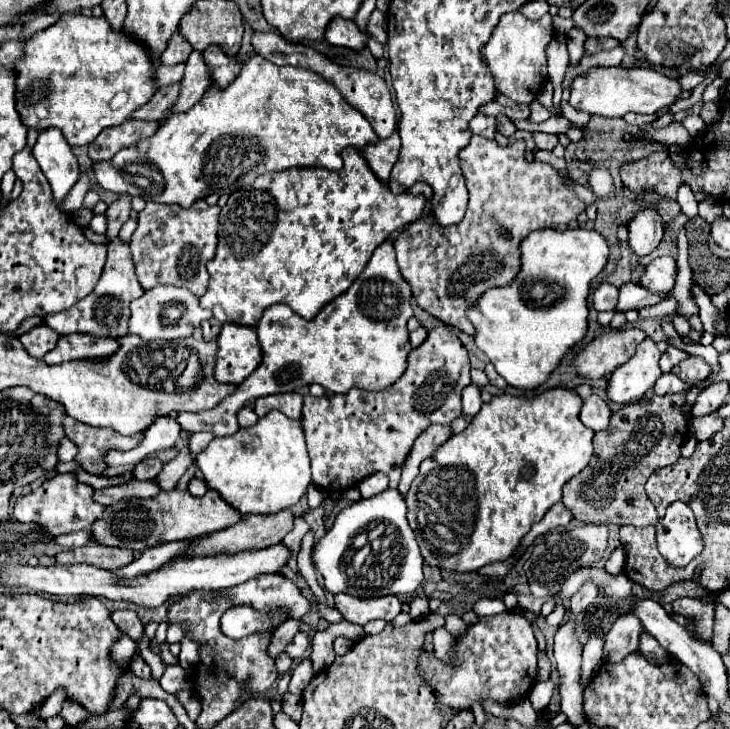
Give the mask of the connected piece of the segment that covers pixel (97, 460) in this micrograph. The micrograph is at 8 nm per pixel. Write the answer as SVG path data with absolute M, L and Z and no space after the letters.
M69 416L65 420L65 432L67 432L67 438L79 446L79 454L77 454L75 462L91 474L101 474L107 468L103 462L103 456L107 450L111 450L111 448L129 450L135 444L139 444L139 436L127 438L115 430L93 428L93 426L81 424Z

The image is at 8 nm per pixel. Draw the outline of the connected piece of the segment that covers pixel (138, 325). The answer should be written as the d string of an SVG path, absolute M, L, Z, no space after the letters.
M155 286L147 290L141 298L131 304L129 334L137 334L143 340L177 340L189 338L199 324L209 318L209 314L199 306L199 298L193 296L187 288L177 286Z

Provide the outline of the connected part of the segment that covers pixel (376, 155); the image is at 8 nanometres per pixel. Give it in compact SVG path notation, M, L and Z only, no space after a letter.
M395 132L391 138L377 140L377 144L367 144L361 150L361 154L369 162L371 170L375 172L375 176L379 176L383 182L387 182L389 172L391 172L393 164L397 162L399 148L401 148L401 140L399 140L399 134Z

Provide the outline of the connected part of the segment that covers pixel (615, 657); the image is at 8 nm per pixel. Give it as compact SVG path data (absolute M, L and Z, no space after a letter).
M633 614L619 616L613 622L611 630L607 632L607 640L605 640L605 648L603 648L605 660L619 662L619 660L623 660L623 656L635 652L637 650L637 638L643 630L645 630L643 624Z

